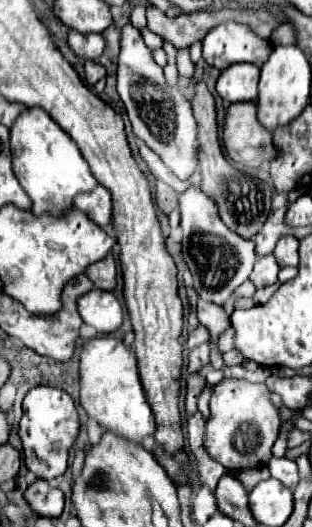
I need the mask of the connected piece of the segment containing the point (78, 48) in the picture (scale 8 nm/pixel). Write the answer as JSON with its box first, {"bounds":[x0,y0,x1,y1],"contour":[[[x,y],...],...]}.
{"bounds":[68,29,106,61],"contour":[[[70,29],[70,33],[68,33],[68,45],[70,45],[70,49],[78,57],[94,61],[94,59],[98,59],[104,53],[106,41],[104,41],[104,37],[100,33],[82,35],[82,33],[76,33],[74,29]]]}

